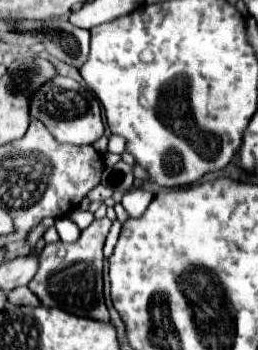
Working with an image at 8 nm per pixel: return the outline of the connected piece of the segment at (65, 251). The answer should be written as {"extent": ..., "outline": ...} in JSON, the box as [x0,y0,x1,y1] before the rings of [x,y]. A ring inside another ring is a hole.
{"extent":[28,218,112,322],"outline":[[[108,218],[94,220],[86,230],[82,230],[80,238],[74,244],[66,244],[58,240],[54,244],[44,246],[44,250],[38,256],[40,262],[38,272],[28,284],[28,288],[40,298],[42,306],[60,308],[68,314],[82,316],[82,318],[110,322],[110,314],[102,294],[102,266],[104,266],[102,246],[110,224],[112,222]]]}

